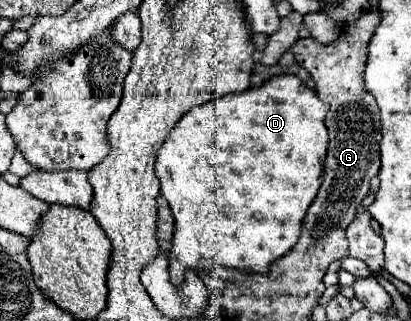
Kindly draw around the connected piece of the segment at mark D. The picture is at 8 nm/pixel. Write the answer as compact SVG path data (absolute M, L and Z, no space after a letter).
M282 73L282 75L270 77L260 87L250 87L244 93L230 93L230 95L220 97L218 101L208 101L196 109L190 109L188 115L184 115L174 125L174 131L168 135L168 139L164 141L164 145L158 151L156 175L158 175L160 185L162 185L160 193L168 201L170 211L172 211L174 221L176 221L174 237L172 237L172 249L170 249L170 277L172 277L172 281L176 281L176 285L184 277L186 269L200 271L206 267L212 269L214 265L264 273L272 261L276 261L278 257L282 257L284 253L288 253L294 247L294 243L298 241L298 235L300 235L300 225L304 221L304 215L306 215L310 203L314 201L314 197L320 189L320 183L322 183L324 157L326 157L326 149L328 149L328 129L324 123L326 113L328 113L328 105L316 97L314 89L308 89L306 83L300 81L296 75Z

